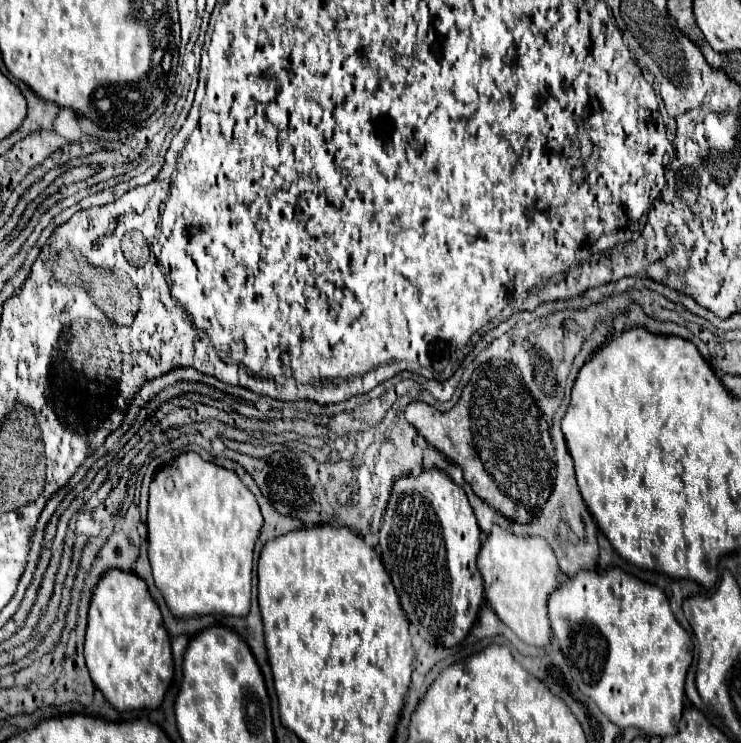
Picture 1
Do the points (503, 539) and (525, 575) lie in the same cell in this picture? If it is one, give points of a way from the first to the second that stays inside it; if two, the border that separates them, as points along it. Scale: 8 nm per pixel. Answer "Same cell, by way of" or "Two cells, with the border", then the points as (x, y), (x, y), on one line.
Same cell, by way of (509, 558)

